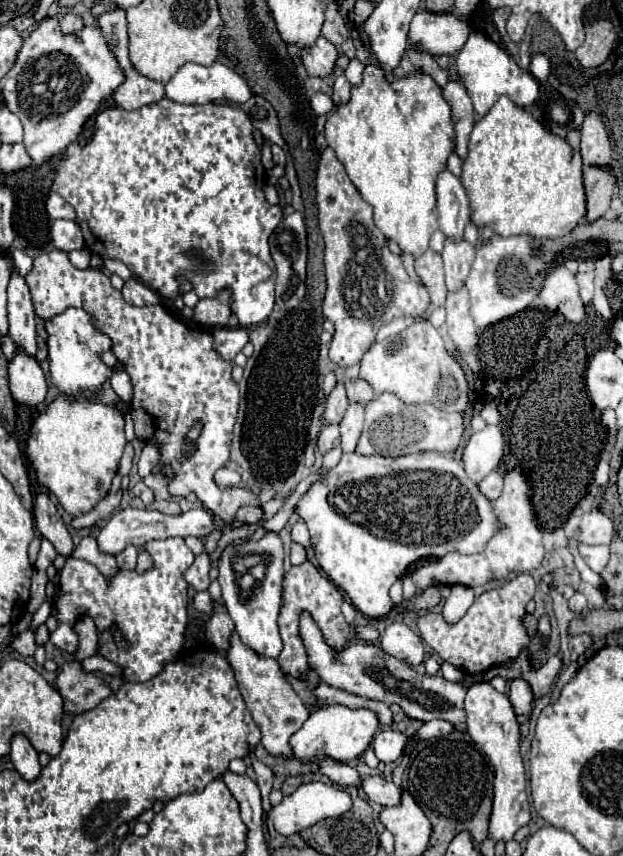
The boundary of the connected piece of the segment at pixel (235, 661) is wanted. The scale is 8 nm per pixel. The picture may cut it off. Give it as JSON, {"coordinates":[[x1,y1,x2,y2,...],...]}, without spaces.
{"coordinates":[[236,631,230,637,230,649,228,649,226,657,234,669,240,693,242,693,248,709,250,709,254,721,260,725,264,749,274,757,294,759,294,751,290,747,290,737,304,725,304,721,308,719,310,713,304,707,304,703,300,701,300,697,294,693,294,689,290,687,288,679,280,673,276,659,258,655,254,649,250,649,248,645,244,645,240,641]]}

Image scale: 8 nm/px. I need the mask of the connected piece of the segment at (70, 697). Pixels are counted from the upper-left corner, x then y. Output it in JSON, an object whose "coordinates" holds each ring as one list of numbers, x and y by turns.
{"coordinates":[[66,661,60,667,56,689,64,699,64,711,68,715,86,713,112,695,110,685,102,677,84,671,80,661]]}

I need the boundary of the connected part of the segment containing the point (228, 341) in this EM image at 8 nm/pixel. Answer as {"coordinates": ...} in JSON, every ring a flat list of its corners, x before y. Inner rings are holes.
{"coordinates":[[218,327,212,331,214,333,214,347,218,349,218,353,222,353,222,357,226,357,226,361,232,361,242,347,250,341,250,335,246,329,242,327]]}

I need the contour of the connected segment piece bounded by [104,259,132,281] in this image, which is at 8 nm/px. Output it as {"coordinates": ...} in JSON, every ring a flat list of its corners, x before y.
{"coordinates":[[104,259,104,267,106,267,110,273,120,275,124,281,128,281,128,279,132,277,130,269,128,269,128,267,126,267,122,261,118,261,118,259]]}

